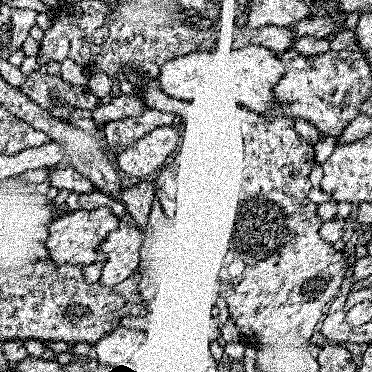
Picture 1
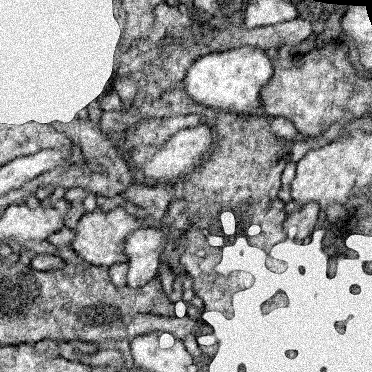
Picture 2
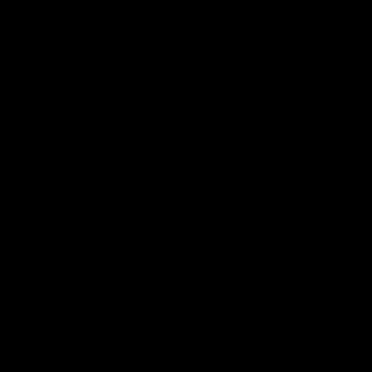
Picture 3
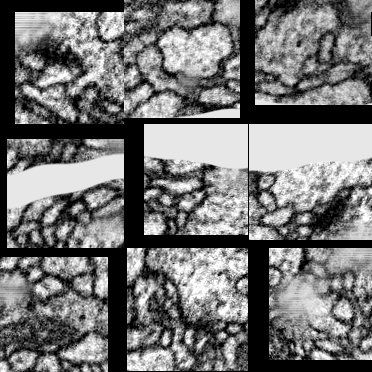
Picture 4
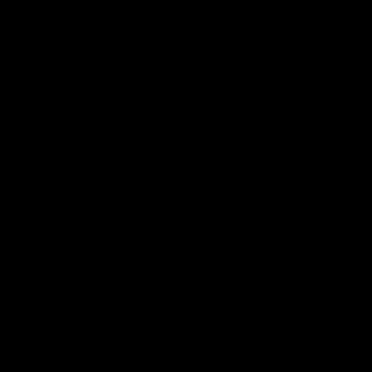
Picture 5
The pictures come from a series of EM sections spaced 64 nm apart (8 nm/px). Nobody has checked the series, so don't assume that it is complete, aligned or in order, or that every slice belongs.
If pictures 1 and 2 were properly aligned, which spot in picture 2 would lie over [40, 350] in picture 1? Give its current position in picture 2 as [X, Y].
[70, 352]

